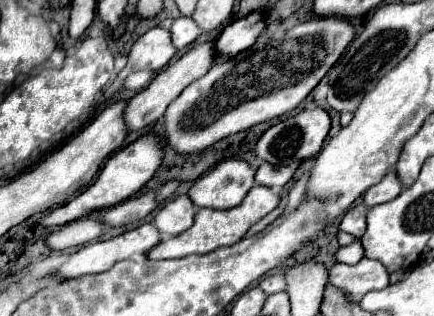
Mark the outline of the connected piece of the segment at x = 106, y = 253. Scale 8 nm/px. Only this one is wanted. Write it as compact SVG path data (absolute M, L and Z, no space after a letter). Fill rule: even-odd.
M143 223L141 227L109 241L95 241L81 247L79 251L69 255L69 259L57 269L57 273L65 279L81 277L87 273L103 273L135 253L149 253L159 241L159 231L151 223Z

